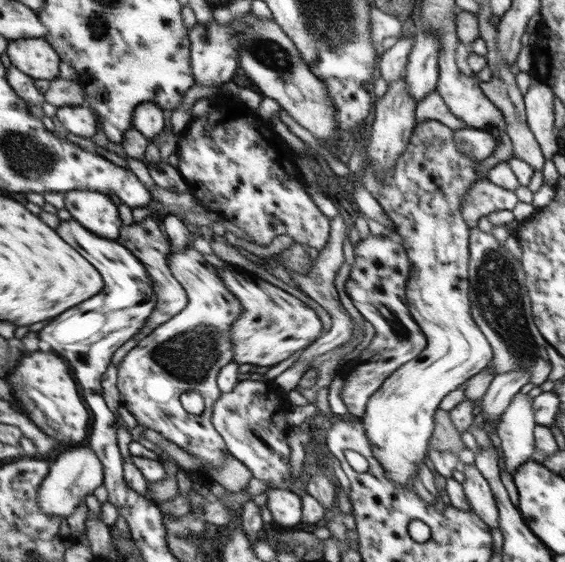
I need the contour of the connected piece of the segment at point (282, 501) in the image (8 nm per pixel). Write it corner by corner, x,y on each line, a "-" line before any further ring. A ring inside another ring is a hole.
269,488
265,492
266,502
265,507
271,514
271,520
275,524
282,527
295,526
301,522
300,517
300,497
284,489

